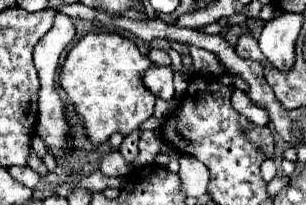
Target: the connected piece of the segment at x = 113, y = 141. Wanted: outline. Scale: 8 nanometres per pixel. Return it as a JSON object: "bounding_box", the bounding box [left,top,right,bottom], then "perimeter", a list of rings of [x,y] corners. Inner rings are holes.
{"bounding_box":[100,134,130,176],"perimeter":[[[122,134],[110,136],[110,152],[100,162],[100,170],[106,176],[126,176],[130,172],[130,164],[122,158],[122,154],[118,150],[120,144],[122,144],[122,140],[124,140]]]}

